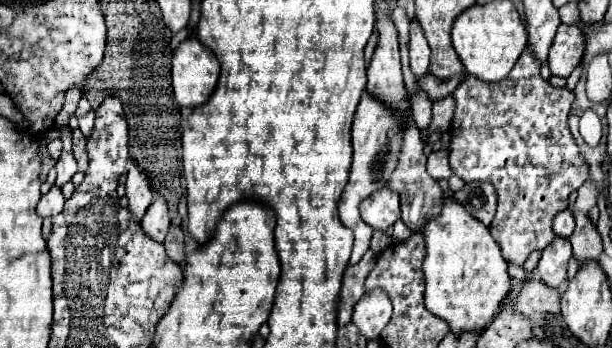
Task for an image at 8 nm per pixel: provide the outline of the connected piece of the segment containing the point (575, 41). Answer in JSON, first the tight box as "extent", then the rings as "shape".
{"extent":[547,25,585,77],"shape":[[[559,25],[547,59],[551,75],[569,77],[571,71],[581,63],[583,51],[585,51],[585,39],[583,39],[581,27]]]}

